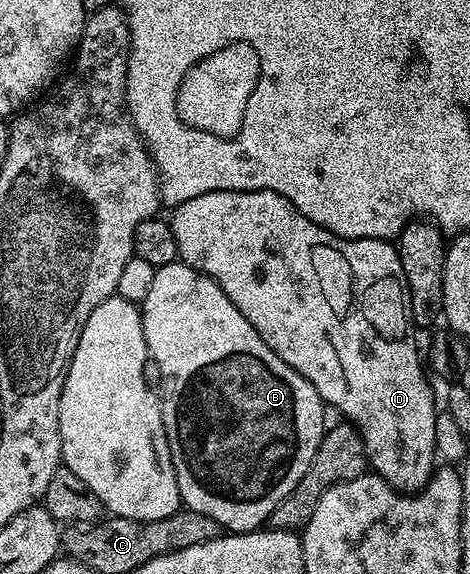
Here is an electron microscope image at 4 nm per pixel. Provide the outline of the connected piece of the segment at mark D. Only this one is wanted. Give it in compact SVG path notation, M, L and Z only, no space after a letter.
M211 191L192 197L185 203L179 203L171 215L170 226L179 262L210 276L222 289L222 293L226 293L226 297L234 301L238 313L242 313L242 317L246 317L246 321L254 325L258 337L266 341L268 348L278 357L282 357L282 361L286 361L290 369L294 369L302 378L310 381L310 385L314 385L314 389L324 402L338 405L345 420L363 437L371 470L385 479L394 490L402 491L405 495L414 495L424 488L432 476L434 464L438 459L435 447L435 419L438 406L435 397L432 396L432 387L428 384L429 376L426 374L421 352L420 355L416 352L416 339L412 336L414 324L408 310L408 286L402 273L399 250L386 239L339 239L334 233L325 231L323 227L317 227L286 197L273 191Z

